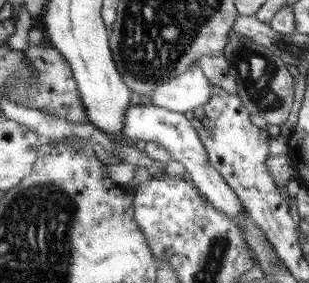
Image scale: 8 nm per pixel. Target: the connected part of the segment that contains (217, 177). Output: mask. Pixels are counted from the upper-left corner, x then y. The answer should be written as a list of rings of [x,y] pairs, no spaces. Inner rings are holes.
[[[155,104],[130,105],[126,109],[127,115],[123,119],[122,133],[128,141],[153,141],[164,147],[173,161],[183,163],[187,173],[192,177],[192,183],[219,211],[225,212],[240,227],[240,213],[243,211],[242,203],[226,179],[210,164],[207,150],[199,139],[197,130],[183,113],[169,111]]]

